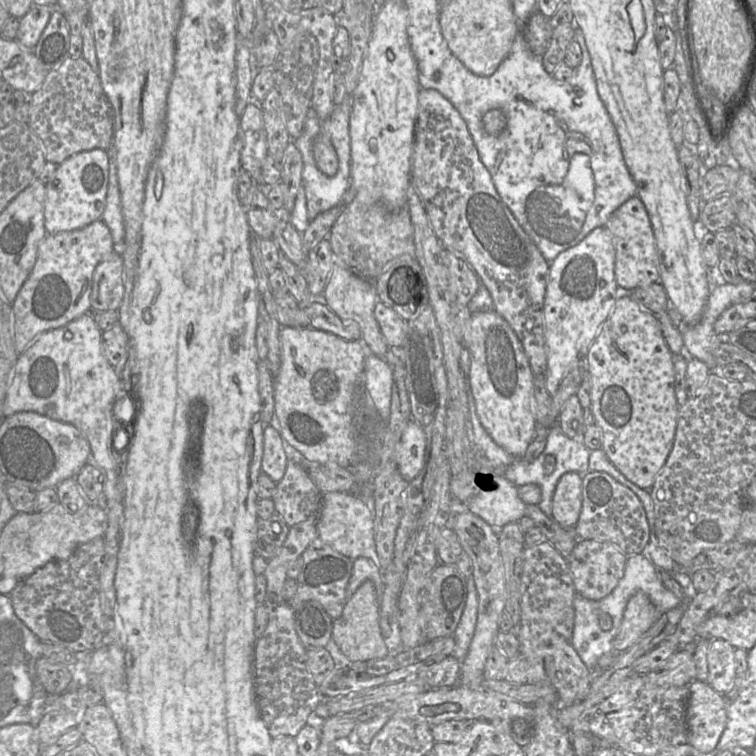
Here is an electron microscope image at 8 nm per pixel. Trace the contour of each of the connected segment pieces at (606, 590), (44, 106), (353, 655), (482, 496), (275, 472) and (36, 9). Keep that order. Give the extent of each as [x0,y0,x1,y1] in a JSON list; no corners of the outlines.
[[567,540,628,601],[29,57,114,164],[332,580,385,662],[467,476,526,530],[262,424,288,484],[16,5,52,49]]

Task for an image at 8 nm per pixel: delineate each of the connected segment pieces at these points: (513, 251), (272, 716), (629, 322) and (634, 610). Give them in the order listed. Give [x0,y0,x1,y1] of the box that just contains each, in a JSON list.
[[411,89,550,379],[254,521,322,738],[585,292,679,490],[612,592,658,652]]

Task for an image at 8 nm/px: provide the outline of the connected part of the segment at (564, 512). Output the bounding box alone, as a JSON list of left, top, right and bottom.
[552,472,582,529]

